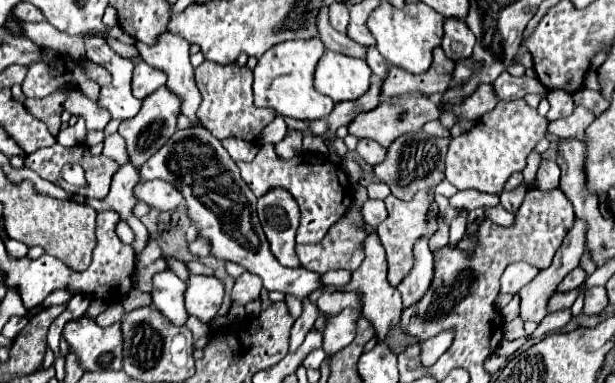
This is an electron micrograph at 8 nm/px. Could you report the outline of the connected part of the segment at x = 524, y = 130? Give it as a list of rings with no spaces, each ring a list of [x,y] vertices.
[[[501,100],[497,108],[485,114],[471,132],[451,140],[445,160],[445,178],[457,186],[457,190],[473,188],[487,194],[501,194],[509,176],[527,166],[527,156],[535,150],[537,142],[545,138],[547,124],[547,118],[539,116],[535,108],[529,108],[525,100]]]

